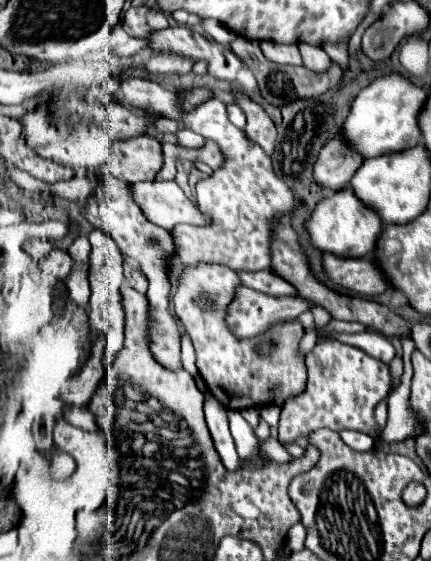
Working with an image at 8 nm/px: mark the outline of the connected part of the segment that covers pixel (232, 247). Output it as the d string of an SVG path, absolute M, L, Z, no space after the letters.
M138 77L135 96L127 101L138 108L183 122L189 130L217 142L223 152L223 166L215 170L209 178L197 182L197 206L205 216L209 216L209 224L177 224L171 230L175 250L181 256L183 264L189 266L195 262L217 262L233 270L245 272L259 272L269 268L271 222L281 212L293 210L293 192L279 178L275 178L271 158L263 152L263 148L249 140L245 130L237 128L227 118L225 104L219 100L207 100L191 110L183 110L183 100L179 92L163 90L157 82Z

